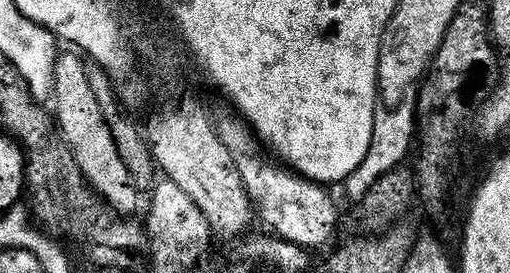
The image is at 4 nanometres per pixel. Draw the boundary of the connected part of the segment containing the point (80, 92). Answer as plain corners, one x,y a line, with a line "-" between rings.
64,49
53,61
53,83
51,98
56,99
54,119
58,124
60,138
70,149
74,161
78,161
78,169
86,177
92,190
117,213
132,213
136,207
138,192
125,162
118,157
117,146
111,136
110,129
102,119
94,94
90,93
89,82
86,81
83,68
84,59
75,50

